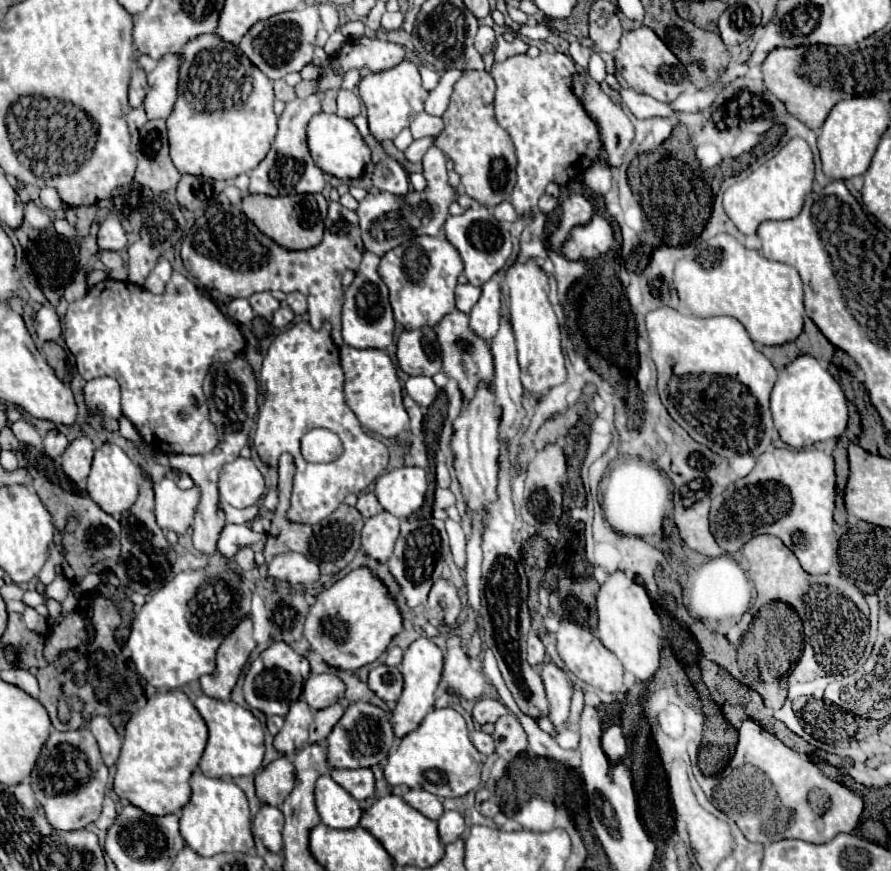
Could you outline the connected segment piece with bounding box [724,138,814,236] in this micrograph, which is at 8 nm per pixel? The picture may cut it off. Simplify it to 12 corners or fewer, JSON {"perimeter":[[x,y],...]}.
{"perimeter":[[792,138],[724,192],[742,234],[796,218],[814,182],[812,150]]}

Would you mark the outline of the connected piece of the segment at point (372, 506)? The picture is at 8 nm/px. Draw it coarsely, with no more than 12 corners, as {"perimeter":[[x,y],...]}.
{"perimeter":[[374,492],[358,496],[356,504],[362,518],[378,514],[380,502]]}

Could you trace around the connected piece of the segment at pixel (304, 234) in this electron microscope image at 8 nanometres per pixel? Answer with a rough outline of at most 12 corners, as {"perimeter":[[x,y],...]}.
{"perimeter":[[246,194],[242,210],[286,250],[322,242],[322,194]]}

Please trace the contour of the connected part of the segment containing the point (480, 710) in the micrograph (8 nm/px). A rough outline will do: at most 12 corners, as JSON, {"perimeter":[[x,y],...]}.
{"perimeter":[[478,700],[472,710],[476,724],[496,722],[508,708],[500,700]]}

